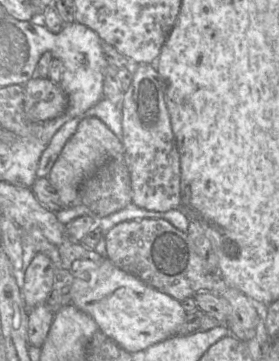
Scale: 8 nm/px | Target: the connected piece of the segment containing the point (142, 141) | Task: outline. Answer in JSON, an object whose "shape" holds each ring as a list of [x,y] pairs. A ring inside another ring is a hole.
{"shape":[[[155,64],[132,65],[133,79],[120,105],[124,159],[128,166],[132,203],[157,212],[181,206],[180,155],[166,105],[166,87]]]}

